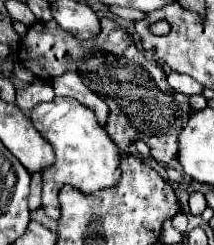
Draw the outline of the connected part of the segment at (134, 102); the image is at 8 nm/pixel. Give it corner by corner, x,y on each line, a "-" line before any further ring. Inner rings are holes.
101,18
101,32
87,38
87,40
77,40
73,34
69,34
67,30
63,30
55,20
51,22
37,22
29,28
27,36
21,40
19,44
19,50
17,50
17,56
19,56
19,62
31,70
37,78
41,80
53,80
57,76
61,76
65,70
73,68
77,70
85,84
89,88
93,88
93,92
97,92
105,104
109,106
109,118
107,118
107,126
105,130
109,132
109,136
113,138
113,142
119,146
119,148
125,148
125,146
131,146
135,144
137,140
143,140
149,148
151,148
151,154
153,158
167,166
171,160
177,158
177,136
179,132
183,130
183,126
187,124
189,120
189,114
191,114
191,108
189,108
189,102
187,102
187,96
185,94
179,94
175,92
169,84
167,84
167,74
163,70
163,66
159,62
153,62
153,60
147,60
135,46
133,38
125,32
125,28
121,28
117,22
113,22
111,18
-
93,50
109,50
105,56
97,56
93,54
-
125,132
129,136
129,140
125,142

